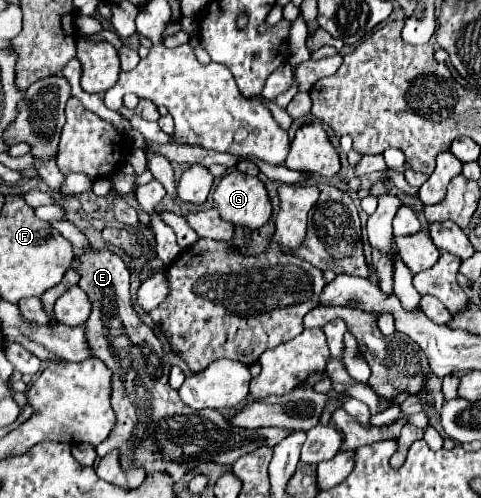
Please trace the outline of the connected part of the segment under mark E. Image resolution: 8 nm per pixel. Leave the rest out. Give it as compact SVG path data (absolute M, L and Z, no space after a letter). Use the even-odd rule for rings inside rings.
M93 246L83 248L77 260L79 288L85 290L91 300L87 340L93 356L101 358L113 374L111 406L117 416L111 438L95 446L95 452L107 454L119 450L123 468L143 466L147 474L161 470L179 482L203 462L231 466L237 458L261 446L277 446L291 432L281 428L235 428L217 410L193 410L185 406L177 390L169 386L171 364L161 340L139 318L131 304L129 270L123 260L109 250L97 250Z

